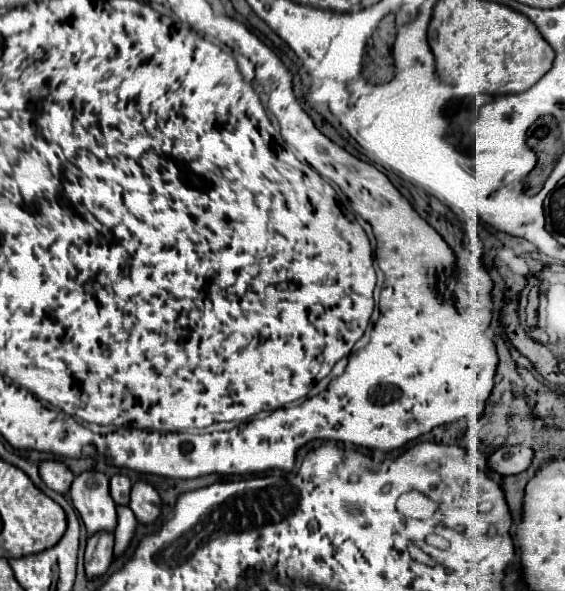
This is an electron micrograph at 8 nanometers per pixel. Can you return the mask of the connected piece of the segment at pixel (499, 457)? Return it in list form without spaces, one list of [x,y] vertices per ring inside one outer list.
[[[524,445],[514,447],[500,447],[496,453],[492,453],[486,461],[488,469],[500,473],[500,475],[516,475],[528,469],[532,461],[532,449]]]

